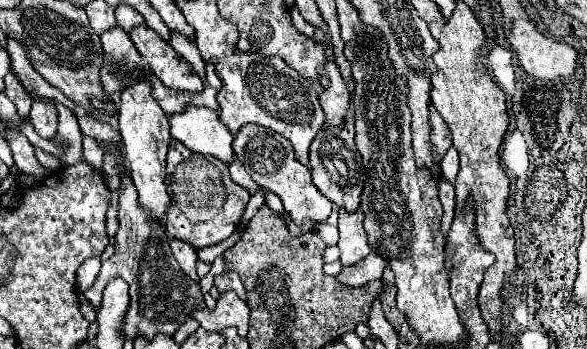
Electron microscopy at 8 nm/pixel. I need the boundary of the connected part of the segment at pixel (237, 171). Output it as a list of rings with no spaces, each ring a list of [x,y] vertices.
[[[228,163],[228,165],[230,165],[228,169],[230,169],[230,175],[232,175],[232,181],[236,181],[242,187],[250,189],[250,193],[254,193],[258,189],[258,185],[252,181],[252,177],[246,173],[246,169],[242,165],[232,165],[232,163]]]

